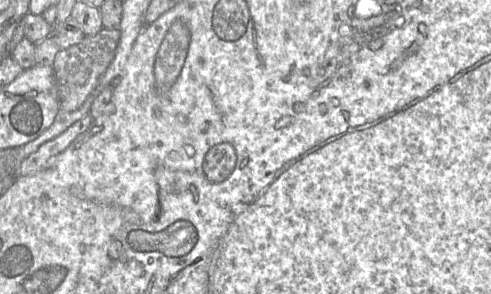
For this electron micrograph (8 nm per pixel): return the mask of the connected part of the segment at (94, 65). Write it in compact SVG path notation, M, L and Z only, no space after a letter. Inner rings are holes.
M103 27L97 34L85 36L79 43L56 54L52 67L58 88L59 110L71 112L83 104L112 62L119 40L119 29Z

